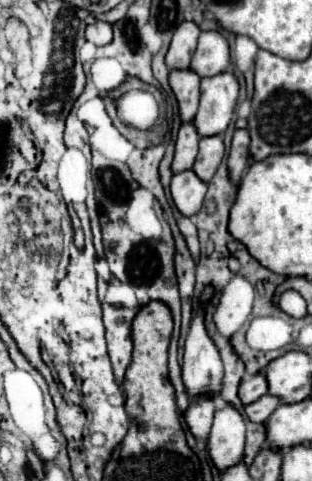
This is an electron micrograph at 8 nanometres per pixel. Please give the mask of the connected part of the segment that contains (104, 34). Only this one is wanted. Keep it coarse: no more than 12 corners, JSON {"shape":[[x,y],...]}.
{"shape":[[108,22],[86,26],[86,40],[104,46],[112,40]]}

